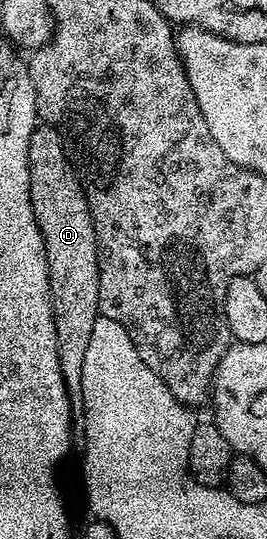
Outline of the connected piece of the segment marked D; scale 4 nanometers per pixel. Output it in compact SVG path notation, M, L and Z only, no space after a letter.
M42 123L32 131L32 139L28 143L28 163L30 202L44 239L44 260L48 263L50 306L56 323L56 355L60 355L60 375L66 384L66 398L70 400L70 416L78 419L84 411L84 355L88 351L88 338L92 335L92 323L96 323L100 316L98 240L86 192L82 190L82 180L74 170L60 135L52 126Z

